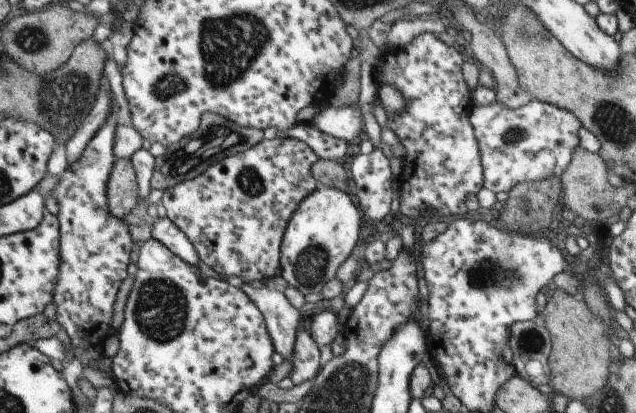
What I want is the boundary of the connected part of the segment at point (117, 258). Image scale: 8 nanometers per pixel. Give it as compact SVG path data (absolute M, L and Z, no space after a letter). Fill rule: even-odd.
M114 102L110 118L96 131L83 152L83 158L67 166L52 192L59 203L57 215L61 226L60 252L63 259L53 298L58 306L56 320L62 328L61 335L74 350L72 357L78 358L84 367L104 372L108 377L112 377L112 360L106 358L98 364L96 360L100 354L90 352L96 352L92 348L98 348L106 336L117 332L111 326L114 300L124 278L128 276L126 270L134 248L130 228L122 222L123 218L112 213L108 204L108 182L117 161L115 136L118 110L120 106ZM104 320L108 326L100 324Z

